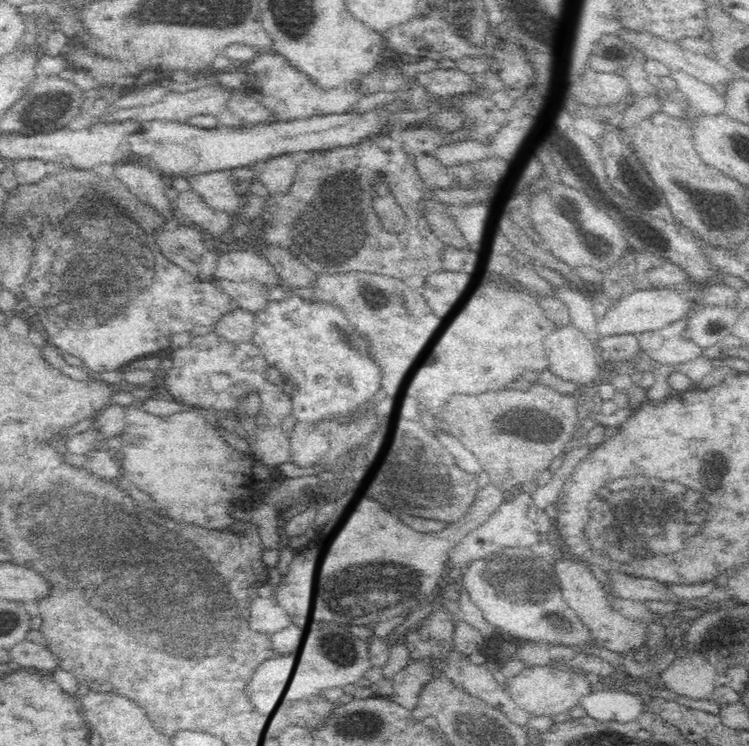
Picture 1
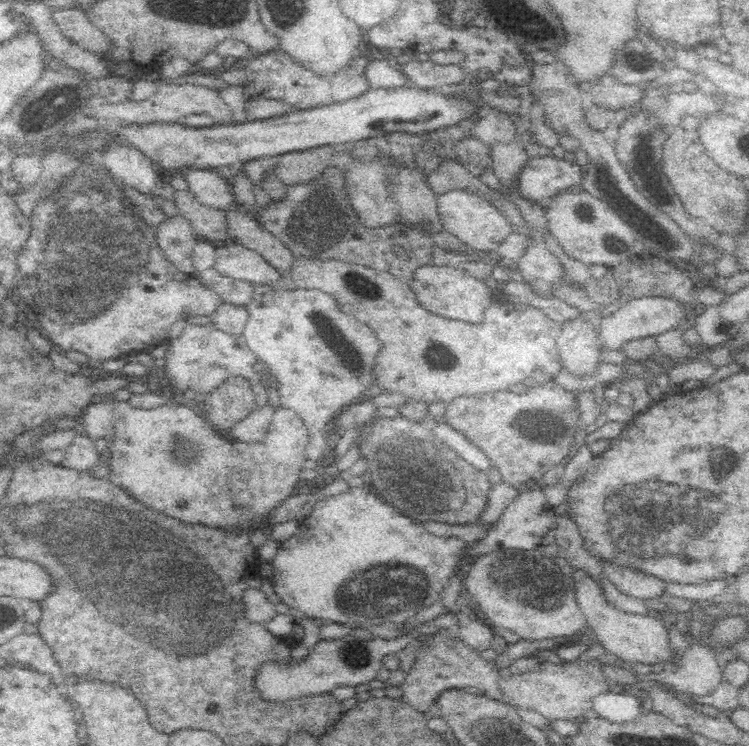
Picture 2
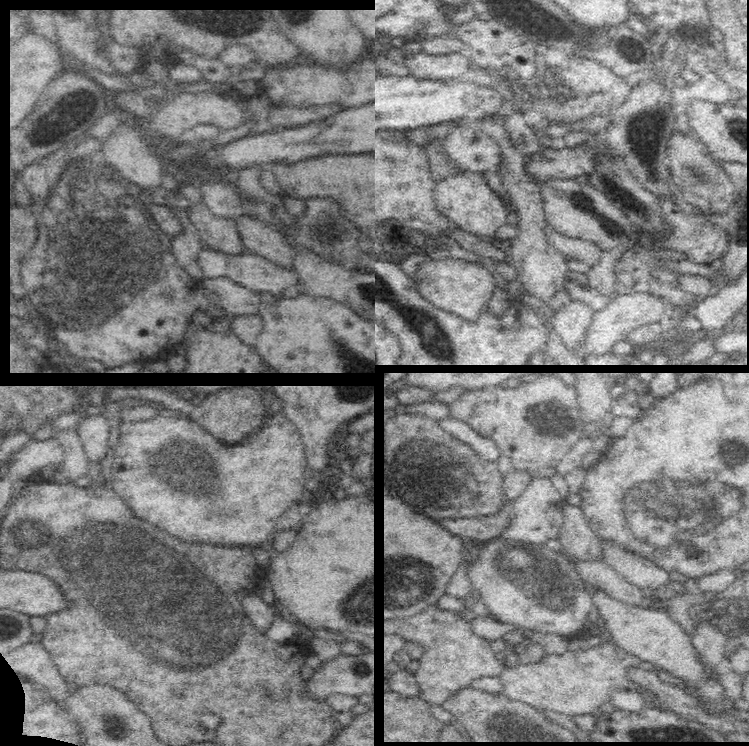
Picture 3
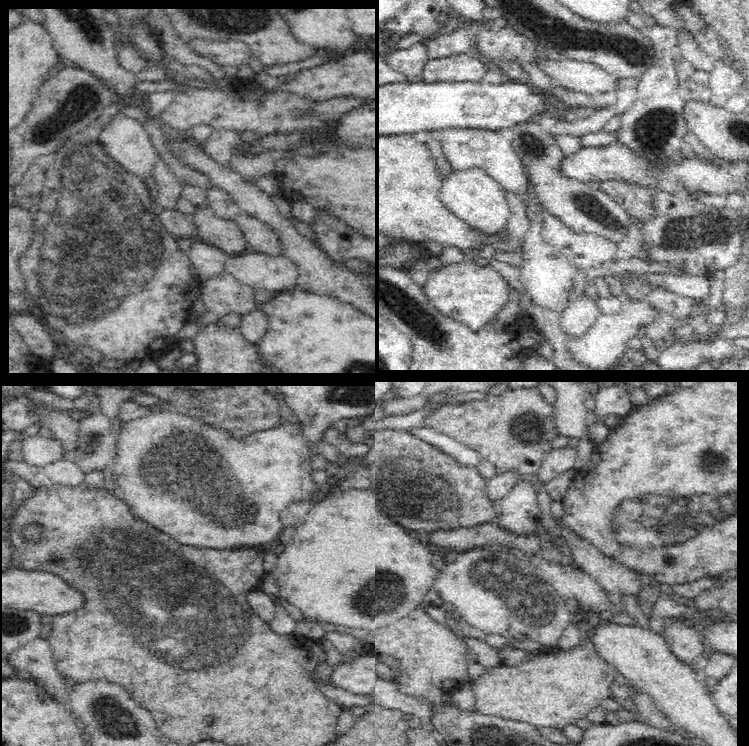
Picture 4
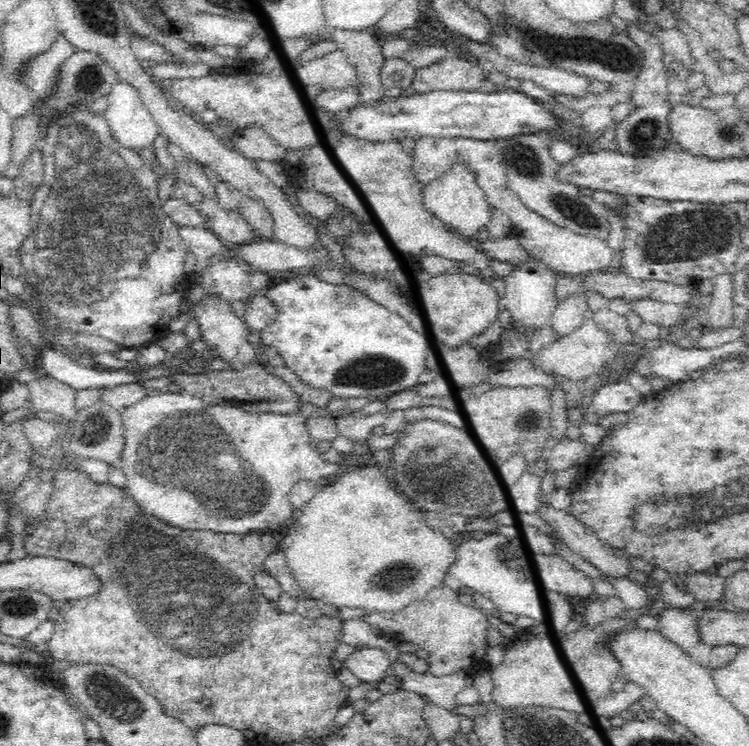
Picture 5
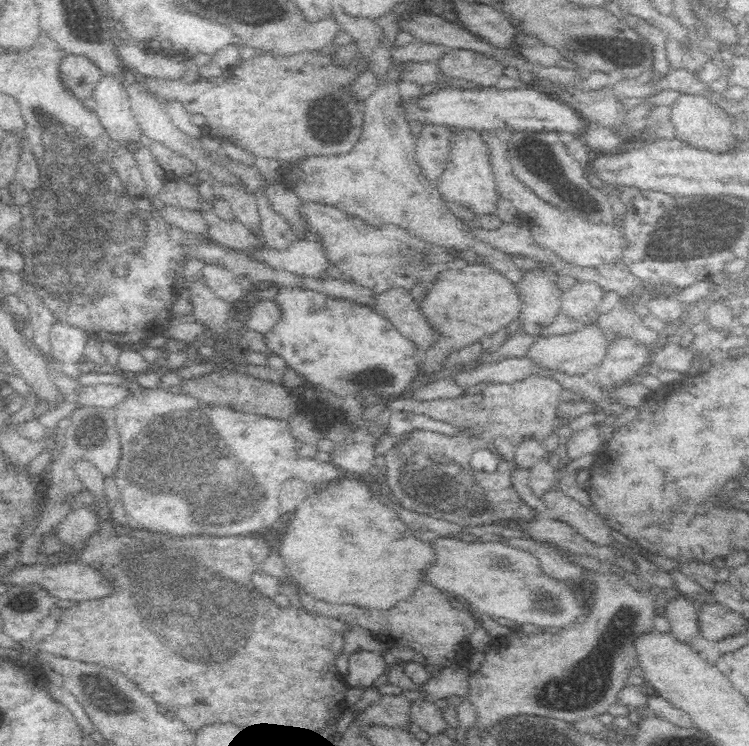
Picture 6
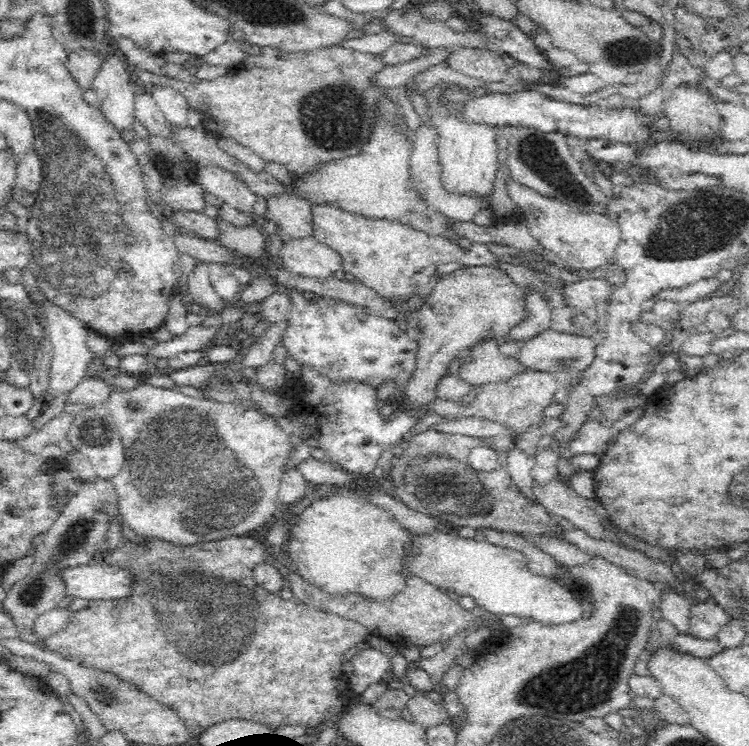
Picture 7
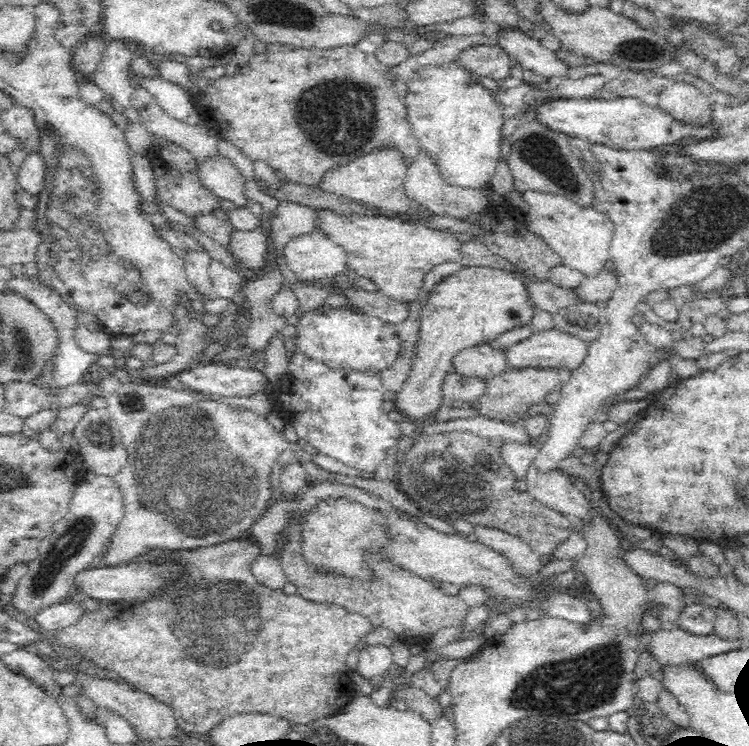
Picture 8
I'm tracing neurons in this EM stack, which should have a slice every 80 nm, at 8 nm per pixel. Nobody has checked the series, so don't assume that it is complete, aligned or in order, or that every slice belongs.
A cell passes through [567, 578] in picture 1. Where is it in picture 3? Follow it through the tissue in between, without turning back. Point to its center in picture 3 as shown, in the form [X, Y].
[649, 633]

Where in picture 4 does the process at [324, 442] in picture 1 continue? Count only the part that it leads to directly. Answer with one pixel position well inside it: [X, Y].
[190, 480]

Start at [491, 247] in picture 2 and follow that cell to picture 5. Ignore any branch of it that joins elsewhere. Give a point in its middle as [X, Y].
[455, 195]

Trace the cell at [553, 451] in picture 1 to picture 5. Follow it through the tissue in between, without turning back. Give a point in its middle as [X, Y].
[508, 420]

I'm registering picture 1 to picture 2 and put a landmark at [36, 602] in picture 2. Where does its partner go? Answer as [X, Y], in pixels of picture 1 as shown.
[45, 606]

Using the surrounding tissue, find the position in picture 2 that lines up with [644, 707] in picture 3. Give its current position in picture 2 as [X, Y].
[635, 711]

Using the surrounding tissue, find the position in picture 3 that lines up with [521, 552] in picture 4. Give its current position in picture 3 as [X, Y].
[543, 539]

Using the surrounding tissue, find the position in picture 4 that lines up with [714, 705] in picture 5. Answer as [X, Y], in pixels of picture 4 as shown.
[710, 709]

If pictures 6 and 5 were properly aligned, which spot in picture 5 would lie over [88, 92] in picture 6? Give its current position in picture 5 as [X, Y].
[100, 86]

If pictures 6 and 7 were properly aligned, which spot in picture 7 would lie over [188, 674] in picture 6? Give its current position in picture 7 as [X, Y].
[188, 674]

